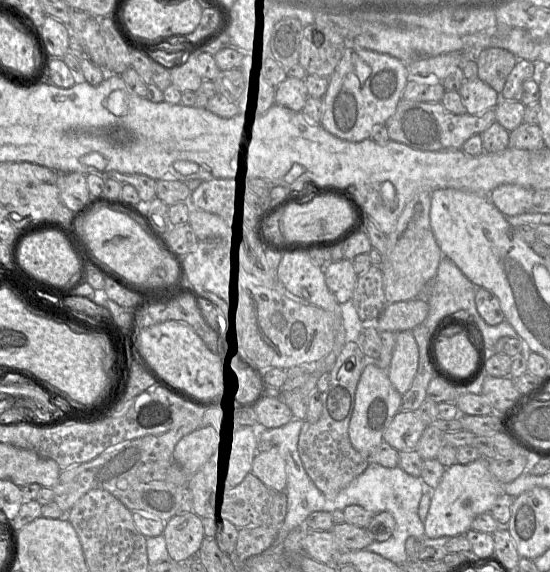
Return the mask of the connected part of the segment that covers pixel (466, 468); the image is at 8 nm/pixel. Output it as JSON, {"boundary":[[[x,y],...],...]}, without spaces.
{"boundary":[[[484,457],[469,464],[456,463],[447,467],[434,490],[430,508],[423,523],[425,536],[434,539],[441,536],[465,535],[477,516],[491,511],[497,498],[504,493],[503,485],[491,474],[489,460]]]}

